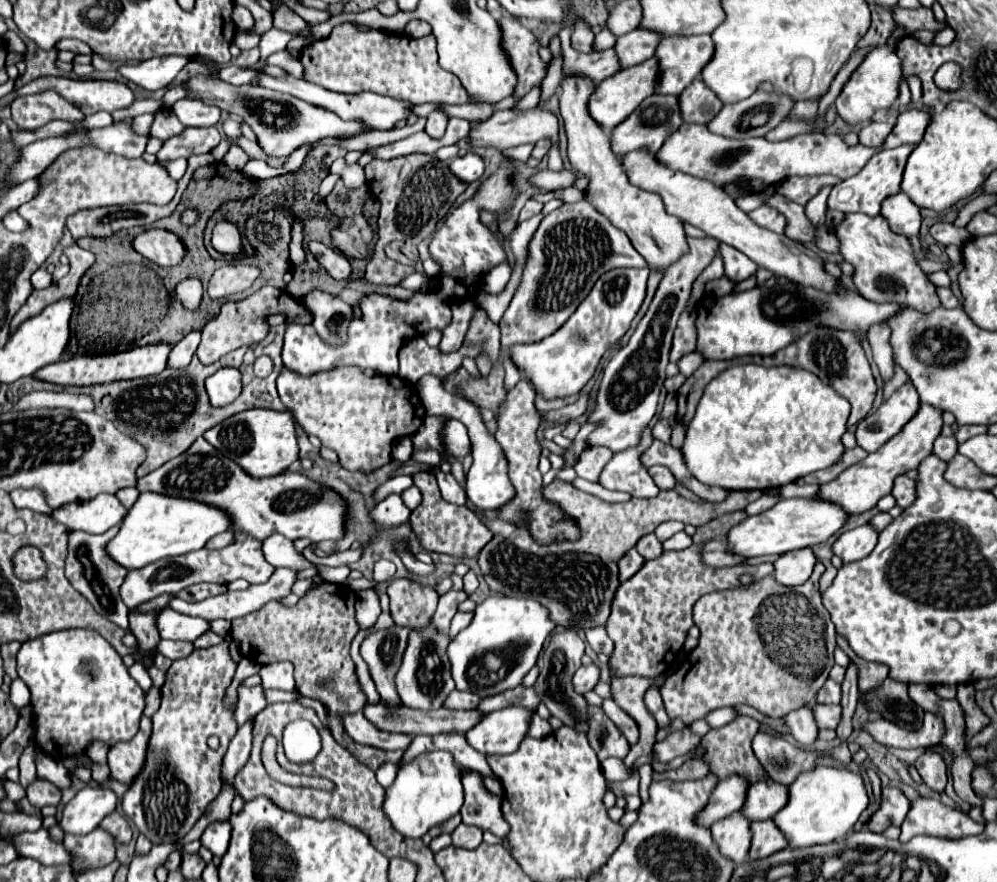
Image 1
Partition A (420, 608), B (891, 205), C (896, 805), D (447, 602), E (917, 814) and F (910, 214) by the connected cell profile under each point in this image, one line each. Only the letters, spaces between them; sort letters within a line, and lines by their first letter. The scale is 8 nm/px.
A
B F
C
D
E

